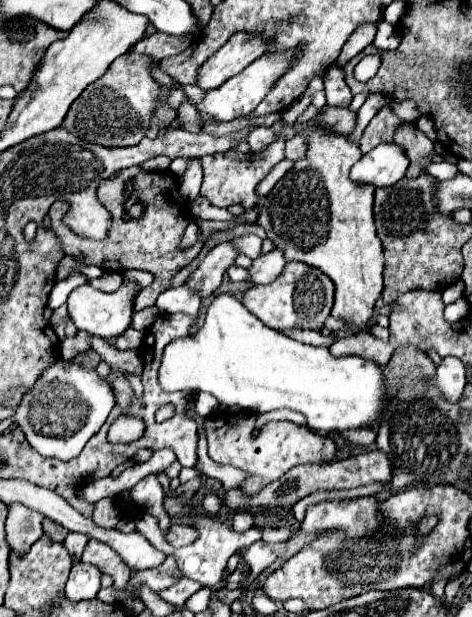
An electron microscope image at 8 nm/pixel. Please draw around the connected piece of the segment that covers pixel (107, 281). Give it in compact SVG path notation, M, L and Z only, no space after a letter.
M105 271L99 279L91 279L89 285L99 289L99 291L105 291L105 293L113 293L121 287L123 279L121 279L121 273L111 273L111 271Z

